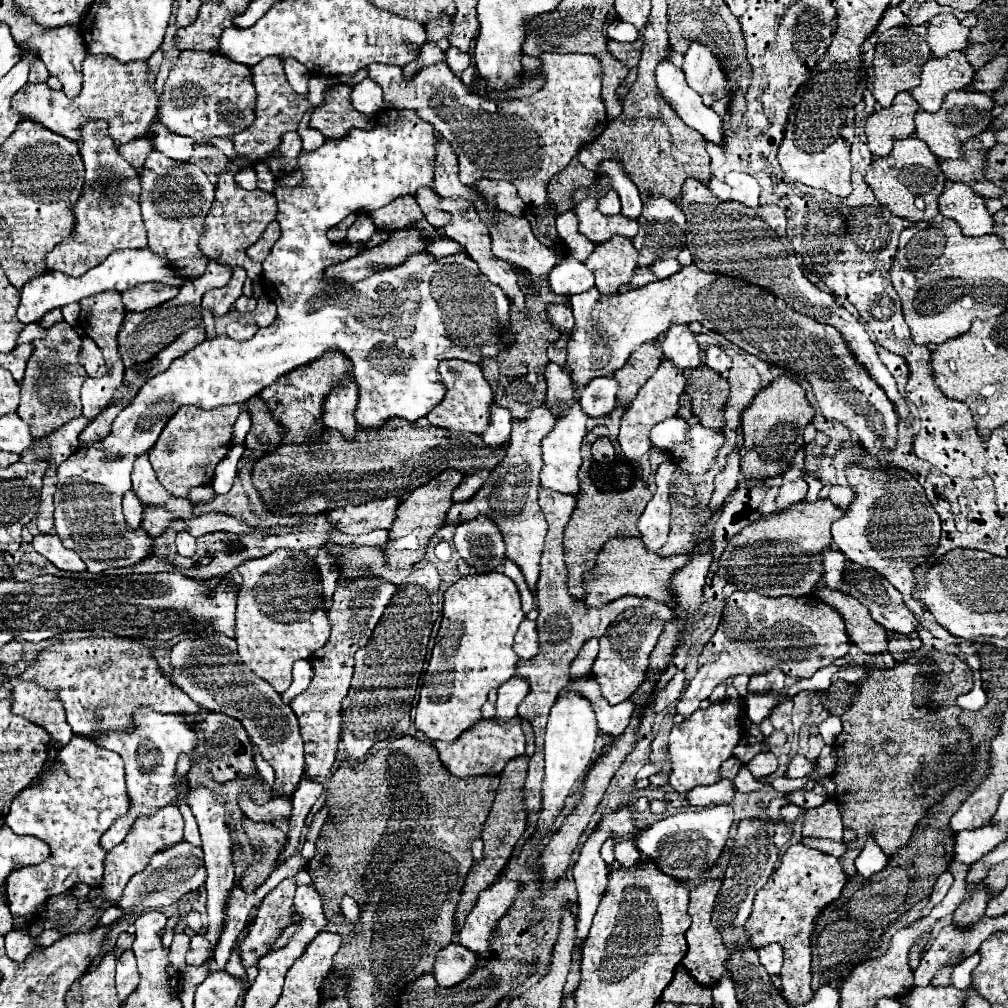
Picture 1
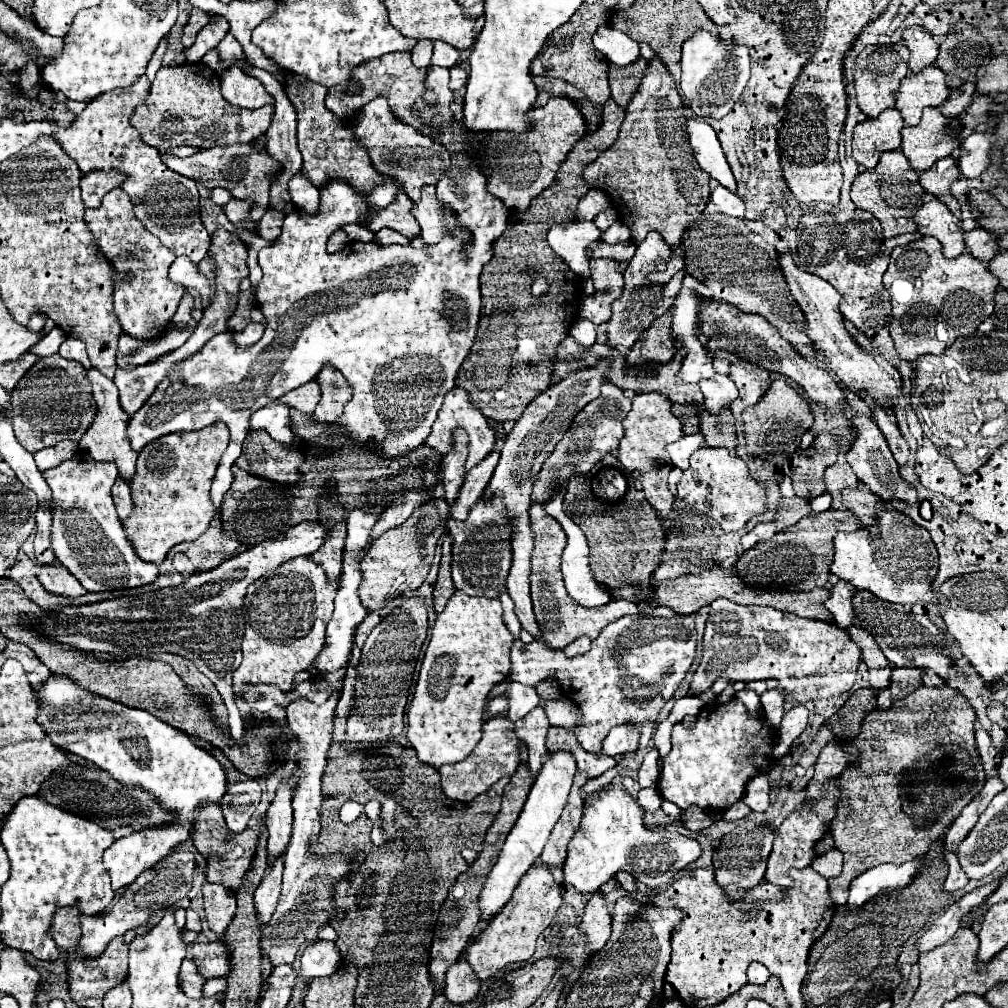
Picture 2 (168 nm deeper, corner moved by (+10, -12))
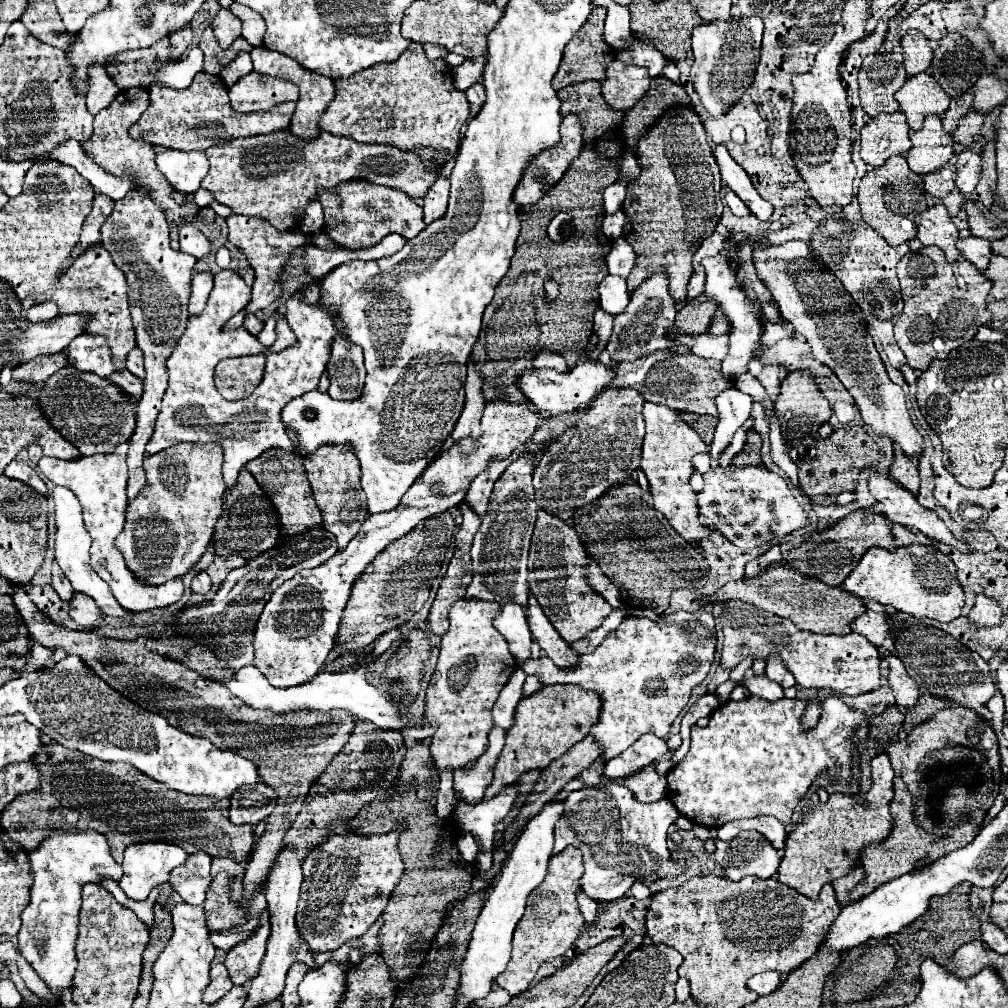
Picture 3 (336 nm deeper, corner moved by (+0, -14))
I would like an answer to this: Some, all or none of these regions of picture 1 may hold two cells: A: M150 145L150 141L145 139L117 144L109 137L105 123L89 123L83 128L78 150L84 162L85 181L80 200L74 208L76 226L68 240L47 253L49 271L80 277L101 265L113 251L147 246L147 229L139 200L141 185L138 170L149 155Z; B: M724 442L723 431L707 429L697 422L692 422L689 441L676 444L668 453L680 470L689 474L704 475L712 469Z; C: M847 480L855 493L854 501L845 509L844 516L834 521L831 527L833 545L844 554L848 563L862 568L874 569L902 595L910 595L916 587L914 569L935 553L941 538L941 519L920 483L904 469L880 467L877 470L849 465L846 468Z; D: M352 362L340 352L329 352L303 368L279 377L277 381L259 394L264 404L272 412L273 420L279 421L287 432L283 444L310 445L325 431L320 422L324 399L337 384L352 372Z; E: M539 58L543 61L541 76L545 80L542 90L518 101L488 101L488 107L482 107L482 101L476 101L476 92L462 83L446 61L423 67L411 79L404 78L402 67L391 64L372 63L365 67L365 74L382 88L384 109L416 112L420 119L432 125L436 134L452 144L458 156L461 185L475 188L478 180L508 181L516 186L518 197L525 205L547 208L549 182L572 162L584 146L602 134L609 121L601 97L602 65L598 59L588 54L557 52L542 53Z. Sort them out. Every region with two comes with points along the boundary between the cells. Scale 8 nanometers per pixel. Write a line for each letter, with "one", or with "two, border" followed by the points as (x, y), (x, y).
A: two, border (117, 144), (116, 151), (137, 171)
B: one
C: one
D: one
E: one

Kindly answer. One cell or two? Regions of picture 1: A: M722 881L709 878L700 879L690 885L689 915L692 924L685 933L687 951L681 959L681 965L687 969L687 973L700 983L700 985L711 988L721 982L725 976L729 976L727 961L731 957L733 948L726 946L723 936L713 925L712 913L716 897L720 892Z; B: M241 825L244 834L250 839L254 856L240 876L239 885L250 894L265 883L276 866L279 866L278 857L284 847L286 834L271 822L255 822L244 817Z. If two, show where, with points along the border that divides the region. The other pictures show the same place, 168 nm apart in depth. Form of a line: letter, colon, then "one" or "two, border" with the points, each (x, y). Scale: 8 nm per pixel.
A: one
B: one

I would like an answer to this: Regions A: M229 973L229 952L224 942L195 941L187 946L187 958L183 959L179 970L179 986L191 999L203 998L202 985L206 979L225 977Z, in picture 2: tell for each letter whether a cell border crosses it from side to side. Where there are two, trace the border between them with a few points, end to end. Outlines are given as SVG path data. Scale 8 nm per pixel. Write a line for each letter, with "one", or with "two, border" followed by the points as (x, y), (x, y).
A: two, border (187, 958), (193, 962), (197, 972), (205, 979)

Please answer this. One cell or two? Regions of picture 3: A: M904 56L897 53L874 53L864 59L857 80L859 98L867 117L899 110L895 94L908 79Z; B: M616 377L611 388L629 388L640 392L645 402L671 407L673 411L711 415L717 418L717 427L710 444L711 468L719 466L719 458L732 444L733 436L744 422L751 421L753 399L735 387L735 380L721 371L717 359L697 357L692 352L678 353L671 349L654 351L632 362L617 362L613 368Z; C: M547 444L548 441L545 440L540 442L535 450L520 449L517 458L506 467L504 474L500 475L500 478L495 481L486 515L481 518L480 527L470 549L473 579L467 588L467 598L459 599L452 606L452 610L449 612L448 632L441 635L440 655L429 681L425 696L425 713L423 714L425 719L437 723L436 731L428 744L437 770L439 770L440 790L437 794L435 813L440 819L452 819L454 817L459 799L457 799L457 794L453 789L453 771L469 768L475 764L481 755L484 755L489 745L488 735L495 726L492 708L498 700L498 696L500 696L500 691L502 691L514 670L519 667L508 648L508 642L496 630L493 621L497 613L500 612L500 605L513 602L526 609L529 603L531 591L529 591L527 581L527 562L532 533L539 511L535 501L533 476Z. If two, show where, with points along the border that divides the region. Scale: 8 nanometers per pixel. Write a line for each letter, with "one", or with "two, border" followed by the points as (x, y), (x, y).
A: one
B: two, border (734, 387), (731, 386), (722, 390), (715, 397), (714, 401), (718, 411), (718, 418)
C: two, border (467, 598), (475, 597), (481, 600), (493, 601), (499, 605)

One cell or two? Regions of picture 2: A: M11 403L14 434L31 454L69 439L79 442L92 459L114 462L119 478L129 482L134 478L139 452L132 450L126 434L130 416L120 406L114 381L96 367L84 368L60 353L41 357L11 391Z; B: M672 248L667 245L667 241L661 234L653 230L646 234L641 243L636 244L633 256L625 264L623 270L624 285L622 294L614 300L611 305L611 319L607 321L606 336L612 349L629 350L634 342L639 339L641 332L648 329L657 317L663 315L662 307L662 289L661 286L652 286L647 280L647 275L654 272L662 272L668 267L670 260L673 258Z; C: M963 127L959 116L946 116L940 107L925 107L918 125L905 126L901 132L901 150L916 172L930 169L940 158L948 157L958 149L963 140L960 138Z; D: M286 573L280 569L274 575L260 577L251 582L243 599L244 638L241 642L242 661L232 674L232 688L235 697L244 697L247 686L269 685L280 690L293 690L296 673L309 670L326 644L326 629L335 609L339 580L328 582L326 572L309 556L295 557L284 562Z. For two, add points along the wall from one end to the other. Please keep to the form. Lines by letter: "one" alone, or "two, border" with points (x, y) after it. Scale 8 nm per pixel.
A: two, border (87, 368), (85, 375), (96, 409), (92, 423), (79, 441)
B: one
C: one
D: one

